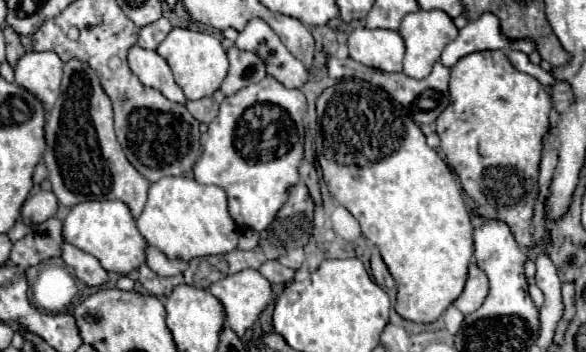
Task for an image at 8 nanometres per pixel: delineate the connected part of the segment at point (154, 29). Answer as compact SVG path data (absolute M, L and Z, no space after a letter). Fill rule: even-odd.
M161 18L153 24L147 24L139 30L139 42L137 44L145 50L155 50L165 40L169 30L171 30L171 24L167 18Z

